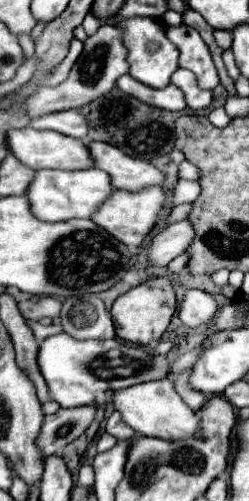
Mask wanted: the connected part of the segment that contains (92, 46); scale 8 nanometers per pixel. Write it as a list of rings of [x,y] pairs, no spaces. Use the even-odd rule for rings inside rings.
[[[102,25],[94,35],[90,35],[84,41],[84,51],[76,65],[70,71],[70,77],[60,83],[58,87],[42,87],[34,97],[28,99],[26,109],[30,117],[34,115],[46,115],[50,111],[66,111],[66,109],[78,109],[86,103],[92,103],[98,99],[98,95],[104,95],[116,85],[116,79],[120,75],[128,73],[128,61],[126,61],[126,45],[122,41],[122,29],[118,25]]]

